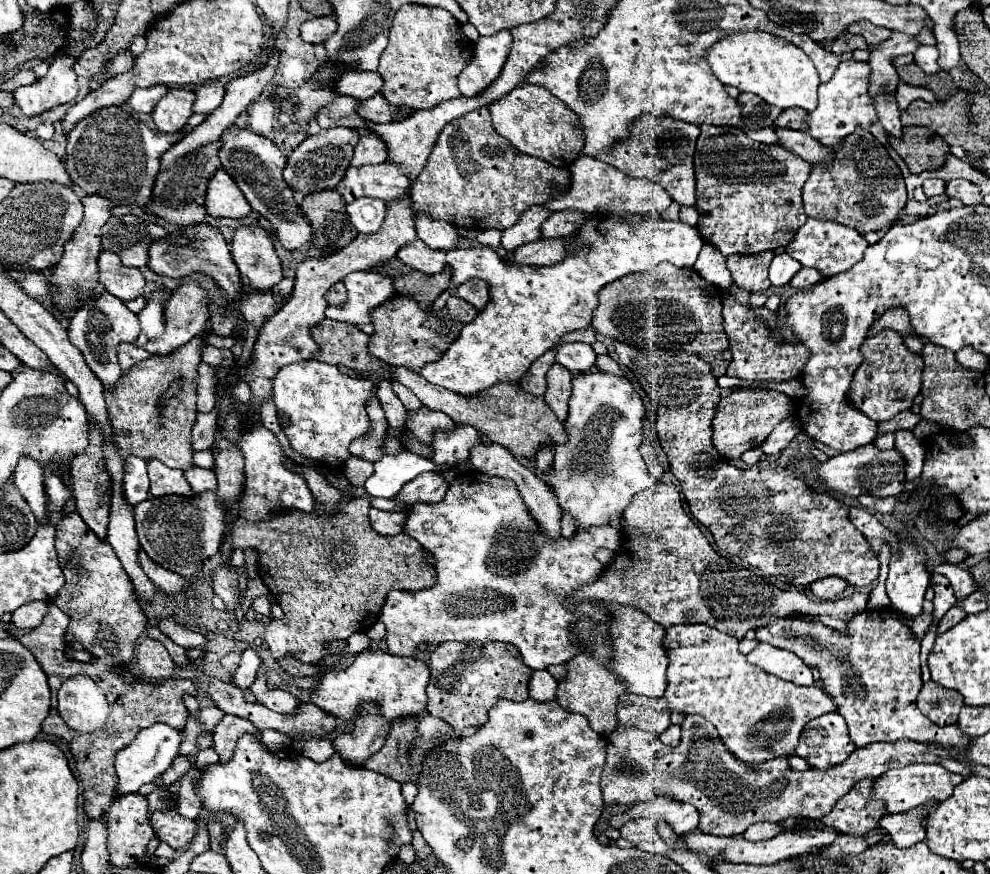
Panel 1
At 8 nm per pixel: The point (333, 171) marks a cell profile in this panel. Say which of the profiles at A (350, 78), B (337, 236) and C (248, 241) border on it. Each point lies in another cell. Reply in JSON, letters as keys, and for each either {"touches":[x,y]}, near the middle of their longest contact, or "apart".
{"A":"apart","B":{"touches":[320,191]},"C":"apart"}

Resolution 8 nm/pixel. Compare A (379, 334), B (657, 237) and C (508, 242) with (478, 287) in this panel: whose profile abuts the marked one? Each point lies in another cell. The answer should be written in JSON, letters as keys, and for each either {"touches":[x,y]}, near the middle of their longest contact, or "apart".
{"A":{"touches":[467,301]},"B":{"touches":[486,284]},"C":"apart"}

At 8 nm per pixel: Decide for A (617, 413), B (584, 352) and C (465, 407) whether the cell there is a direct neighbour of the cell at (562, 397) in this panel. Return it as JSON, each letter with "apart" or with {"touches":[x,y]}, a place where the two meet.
{"A":{"touches":[569,398]},"B":{"touches":[565,367]},"C":{"touches":[551,409]}}

